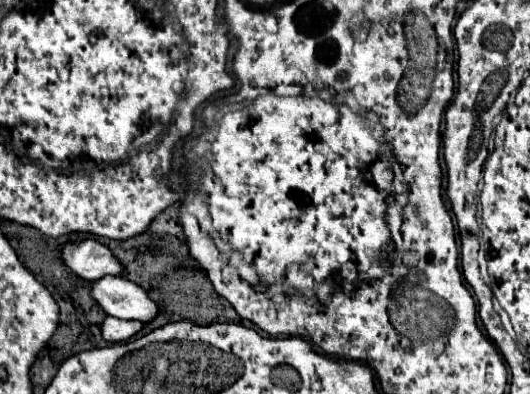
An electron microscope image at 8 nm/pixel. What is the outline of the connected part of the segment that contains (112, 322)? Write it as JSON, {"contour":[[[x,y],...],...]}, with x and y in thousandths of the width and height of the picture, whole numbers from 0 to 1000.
{"contour":[[[200,802],[196,822],[192,822],[192,853],[204,868],[238,868],[253,848],[260,848],[268,838],[268,827],[272,822],[260,812],[226,812],[215,802]]]}

